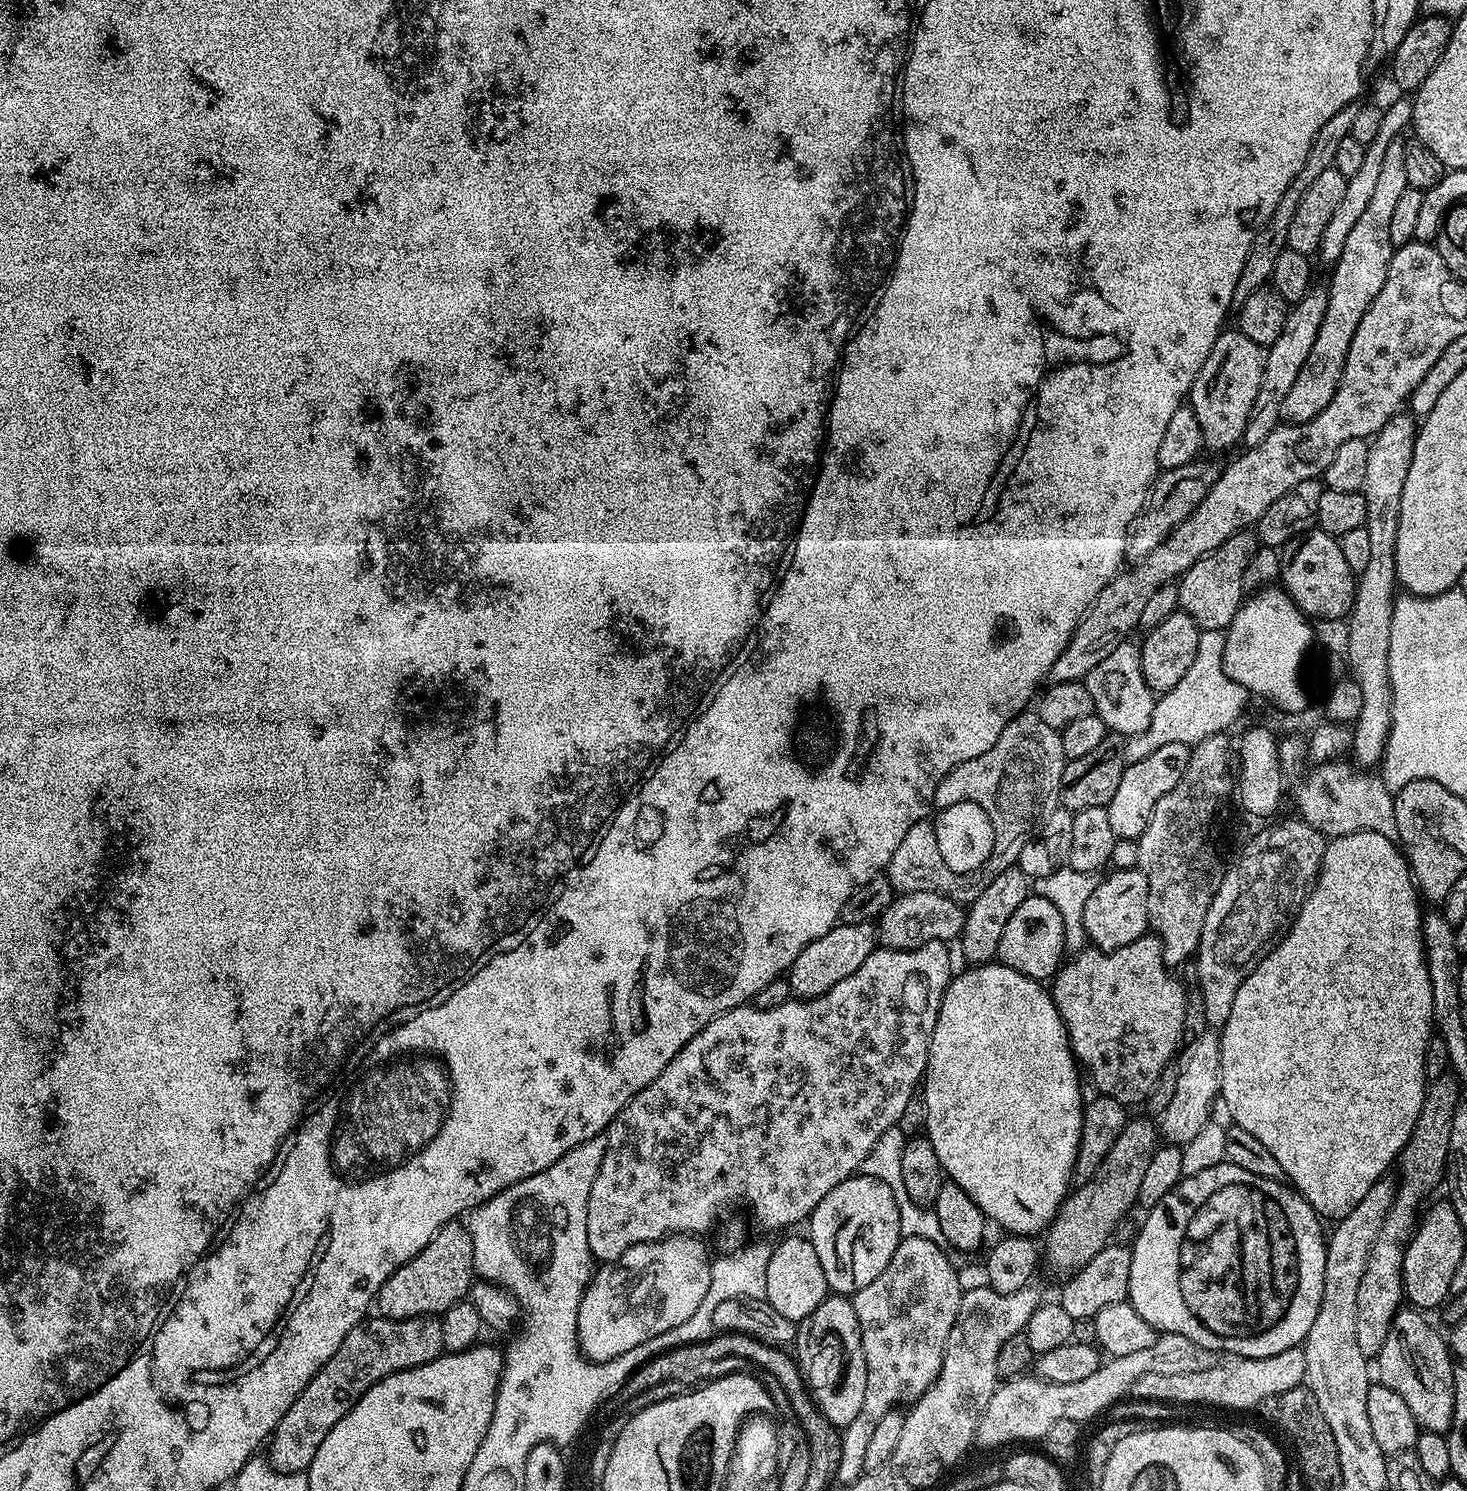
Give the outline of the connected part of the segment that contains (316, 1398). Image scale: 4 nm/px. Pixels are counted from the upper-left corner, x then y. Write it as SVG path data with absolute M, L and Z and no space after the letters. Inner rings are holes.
M372 1314L360 1320L358 1326L342 1338L342 1346L334 1350L334 1358L330 1358L314 1378L310 1378L294 1406L282 1414L282 1422L278 1422L267 1445L268 1463L279 1472L307 1473L326 1434L338 1426L341 1418L356 1405L362 1394L366 1394L366 1390L370 1390L370 1386L390 1374L429 1364L443 1355L442 1326L436 1316L390 1320L386 1316Z

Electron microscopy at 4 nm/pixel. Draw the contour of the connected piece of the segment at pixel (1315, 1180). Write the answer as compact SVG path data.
M1355 832L1354 834L1346 834L1345 836L1329 839L1324 850L1324 857L1320 863L1320 871L1317 872L1312 887L1308 889L1308 896L1304 900L1304 905L1301 906L1299 912L1295 913L1288 931L1280 937L1276 947L1266 954L1266 958L1262 958L1262 962L1258 962L1258 966L1249 974L1246 982L1242 982L1242 986L1238 986L1238 995L1234 997L1234 1006L1230 1010L1230 1018L1226 1018L1224 1027L1219 1029L1220 1049L1222 1050L1220 1096L1222 1097L1222 1101L1224 1100L1225 1106L1228 1107L1229 1114L1232 1115L1231 1123L1235 1127L1246 1130L1249 1134L1254 1134L1254 1138L1258 1138L1258 1142L1262 1142L1262 1146L1266 1146L1266 1150L1270 1150L1270 1155L1276 1159L1278 1166L1282 1166L1282 1170L1284 1171L1283 1179L1304 1197L1304 1200L1313 1208L1317 1216L1321 1218L1329 1216L1329 1221L1332 1222L1346 1218L1346 1214L1350 1214L1350 1210L1354 1210L1354 1206L1358 1206L1358 1202L1362 1202L1362 1198L1366 1198L1370 1186L1374 1186L1374 1182L1382 1179L1385 1173L1387 1173L1384 1171L1391 1164L1393 1167L1397 1163L1400 1153L1404 1151L1406 1142L1412 1137L1412 1131L1418 1122L1418 1114L1422 1110L1426 1087L1424 1055L1426 1054L1428 1039L1434 1035L1434 1025L1432 1023L1430 974L1426 966L1426 958L1424 957L1424 935L1422 934L1422 911L1420 912L1420 904L1422 905L1422 900L1418 895L1416 881L1412 878L1412 870L1408 866L1408 858L1398 847L1396 840L1386 838L1386 834L1378 834L1377 832Z

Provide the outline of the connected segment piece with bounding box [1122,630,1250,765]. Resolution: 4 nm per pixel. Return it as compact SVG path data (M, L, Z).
M1201 631L1193 665L1186 670L1185 677L1157 699L1150 726L1142 734L1129 737L1123 743L1124 761L1127 765L1142 761L1159 747L1170 745L1171 742L1194 746L1202 738L1227 731L1227 727L1239 718L1247 700L1250 700L1250 694L1225 674L1222 666L1224 638L1224 632Z

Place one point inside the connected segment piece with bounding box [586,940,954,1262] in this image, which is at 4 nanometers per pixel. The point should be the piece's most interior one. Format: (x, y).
(769, 1108)

